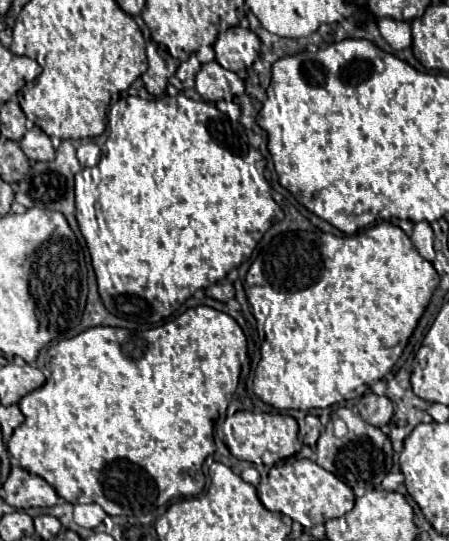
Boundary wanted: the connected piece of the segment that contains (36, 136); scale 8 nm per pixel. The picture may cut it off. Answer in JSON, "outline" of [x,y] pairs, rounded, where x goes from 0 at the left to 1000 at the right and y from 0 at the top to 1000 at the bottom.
{"outline":[[[73,233],[69,240],[60,240],[60,248],[47,255],[42,270],[47,270],[47,277],[56,281],[56,288],[65,296],[105,299],[105,296],[122,292],[122,277],[114,270],[109,251],[91,237],[82,237],[82,233]]]}

